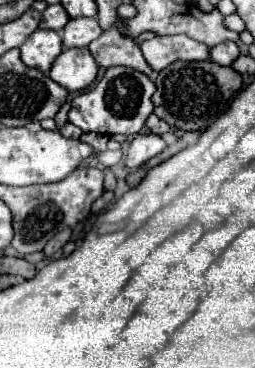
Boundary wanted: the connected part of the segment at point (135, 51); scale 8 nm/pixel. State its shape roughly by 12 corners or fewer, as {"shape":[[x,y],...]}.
{"shape":[[116,24],[90,48],[104,68],[122,66],[152,72],[134,40]]}

